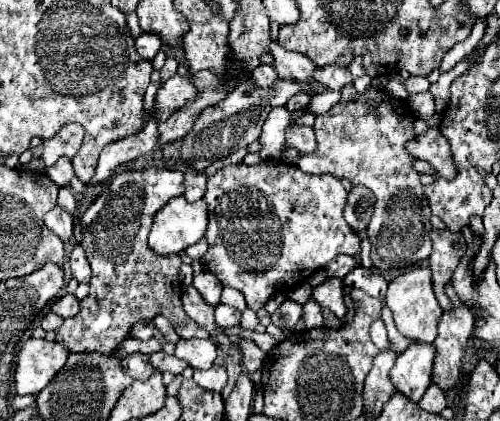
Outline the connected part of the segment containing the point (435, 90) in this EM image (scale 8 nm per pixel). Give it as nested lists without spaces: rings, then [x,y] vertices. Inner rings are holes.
[[[473,55],[464,58],[457,63],[454,68],[446,73],[442,73],[436,83],[430,85],[429,91],[435,98],[436,113],[443,113],[450,101],[450,85],[459,76],[469,70]]]

